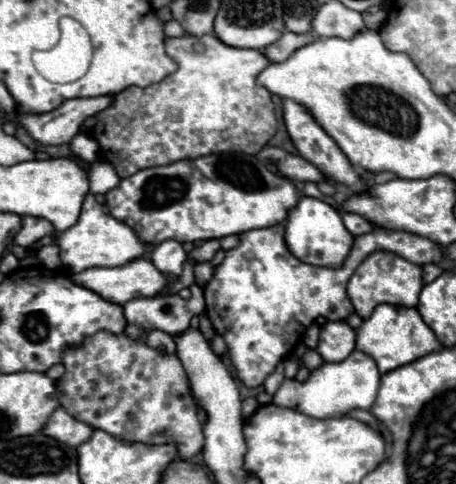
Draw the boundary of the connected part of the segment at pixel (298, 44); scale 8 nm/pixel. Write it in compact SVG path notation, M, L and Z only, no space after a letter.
M287 30L287 32L283 32L283 36L275 42L275 44L271 44L271 46L267 46L263 52L273 60L273 62L285 62L295 50L299 50L299 48L303 48L303 46L307 46L307 44L311 44L311 42L315 42L317 38L313 36L313 32L291 32L291 30Z

